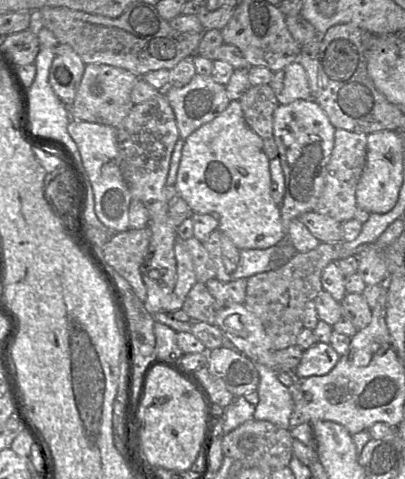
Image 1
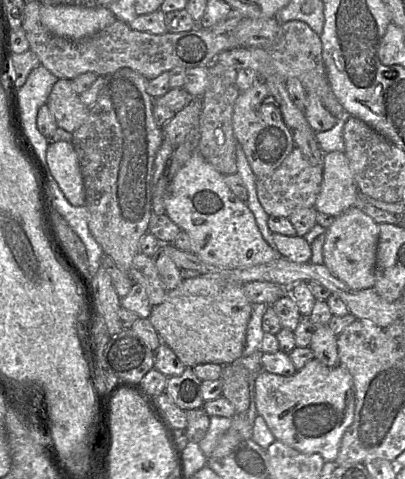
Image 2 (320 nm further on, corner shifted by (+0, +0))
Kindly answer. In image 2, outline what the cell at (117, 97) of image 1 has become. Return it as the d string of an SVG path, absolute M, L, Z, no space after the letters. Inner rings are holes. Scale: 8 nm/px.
M58 79L53 85L47 103L57 127L73 133L86 120L89 107L84 105L70 79Z

